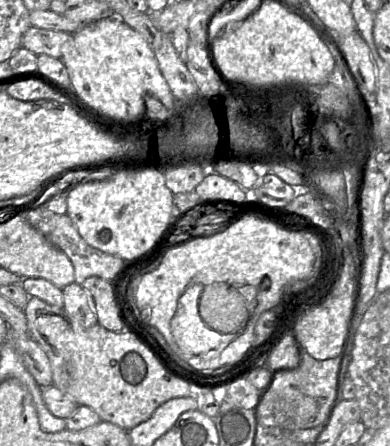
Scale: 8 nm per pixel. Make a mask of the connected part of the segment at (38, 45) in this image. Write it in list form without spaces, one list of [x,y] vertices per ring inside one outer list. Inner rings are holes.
[[[29,27],[22,37],[22,47],[36,55],[46,54],[62,58],[62,46],[73,34],[61,31]]]

